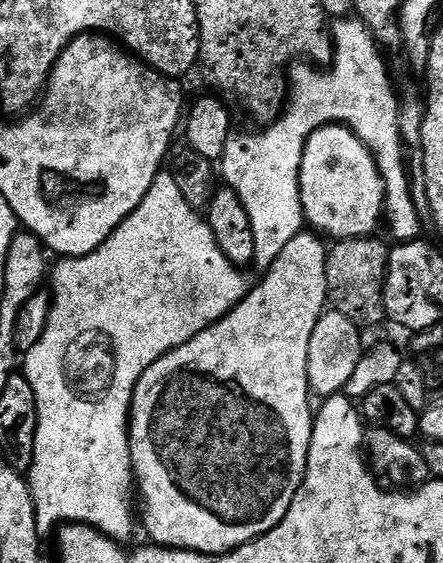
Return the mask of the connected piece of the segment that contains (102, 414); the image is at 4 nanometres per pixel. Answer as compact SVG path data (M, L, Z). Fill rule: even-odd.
M158 173L155 181L151 185L151 189L147 193L147 197L143 197L141 204L132 211L126 219L120 223L115 229L115 233L111 237L107 237L107 241L103 241L103 245L99 245L99 249L92 251L90 255L84 255L81 259L65 259L64 261L52 268L51 271L51 298L53 301L53 308L49 314L47 321L47 329L43 329L43 337L39 337L39 345L35 345L35 349L24 352L23 355L23 374L27 377L27 381L31 381L31 389L35 389L35 401L37 402L37 436L35 437L35 457L33 458L32 465L29 466L27 472L27 482L29 485L29 492L33 498L35 505L35 521L37 522L38 536L45 537L45 535L52 536L62 525L70 523L82 523L84 527L94 527L96 531L107 536L109 539L118 541L126 541L133 535L133 499L135 503L135 476L133 473L133 458L131 457L131 445L129 444L129 421L131 412L133 410L133 391L137 388L137 382L141 380L144 373L153 363L162 359L169 351L174 351L176 347L182 347L185 343L190 343L195 336L203 333L207 328L218 323L220 319L225 318L239 306L245 299L246 295L251 290L251 283L245 280L246 272L233 266L233 262L227 258L223 253L223 249L219 249L219 245L215 241L215 237L211 233L208 222L203 218L202 212L198 208L187 205L187 197L183 197L183 193L179 193L179 185L175 185L175 177L171 173Z

